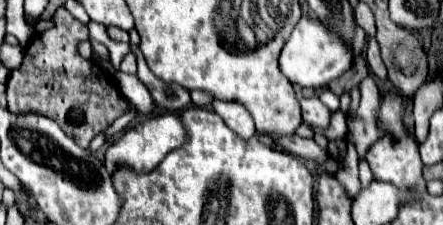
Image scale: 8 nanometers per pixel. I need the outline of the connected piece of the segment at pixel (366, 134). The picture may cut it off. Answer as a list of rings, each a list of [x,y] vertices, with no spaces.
[[[367,75],[359,83],[359,91],[361,91],[361,105],[355,113],[355,119],[349,121],[349,129],[353,133],[357,151],[363,157],[369,145],[381,137],[381,131],[377,131],[377,99],[379,99],[377,81],[371,75]]]

